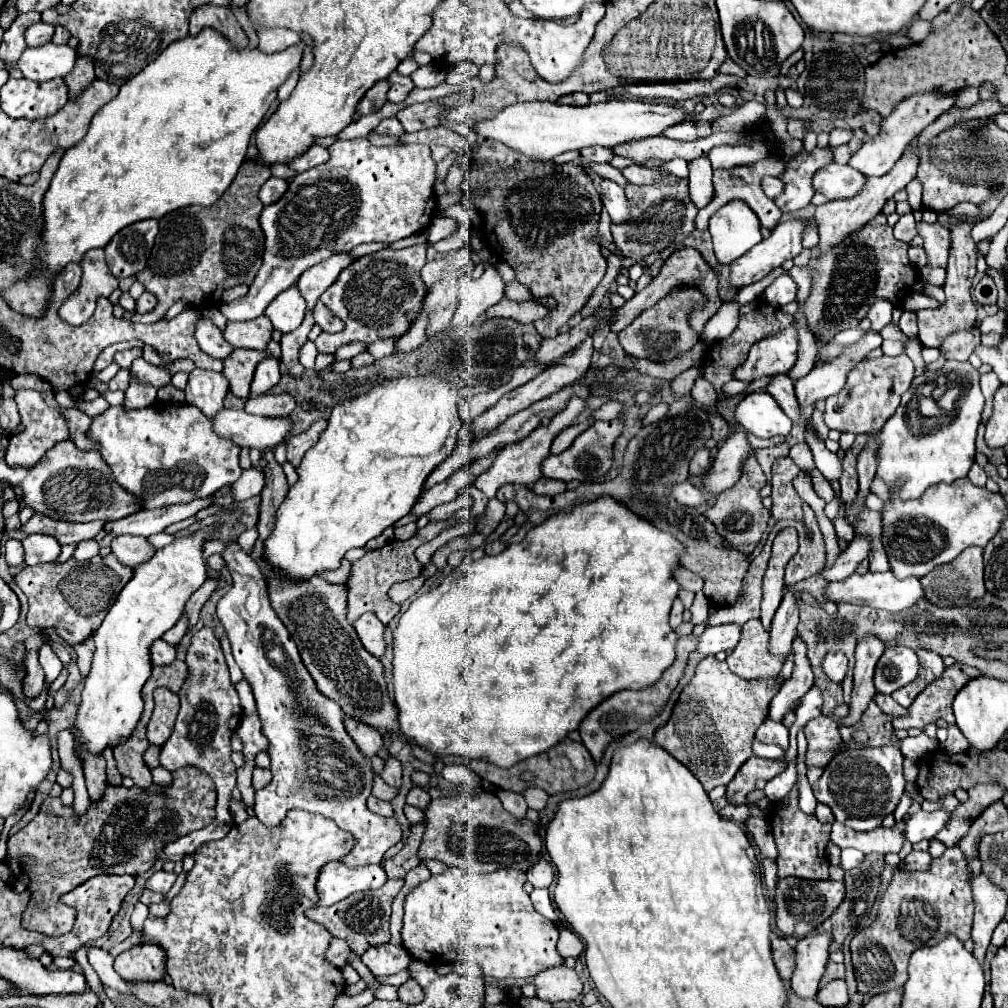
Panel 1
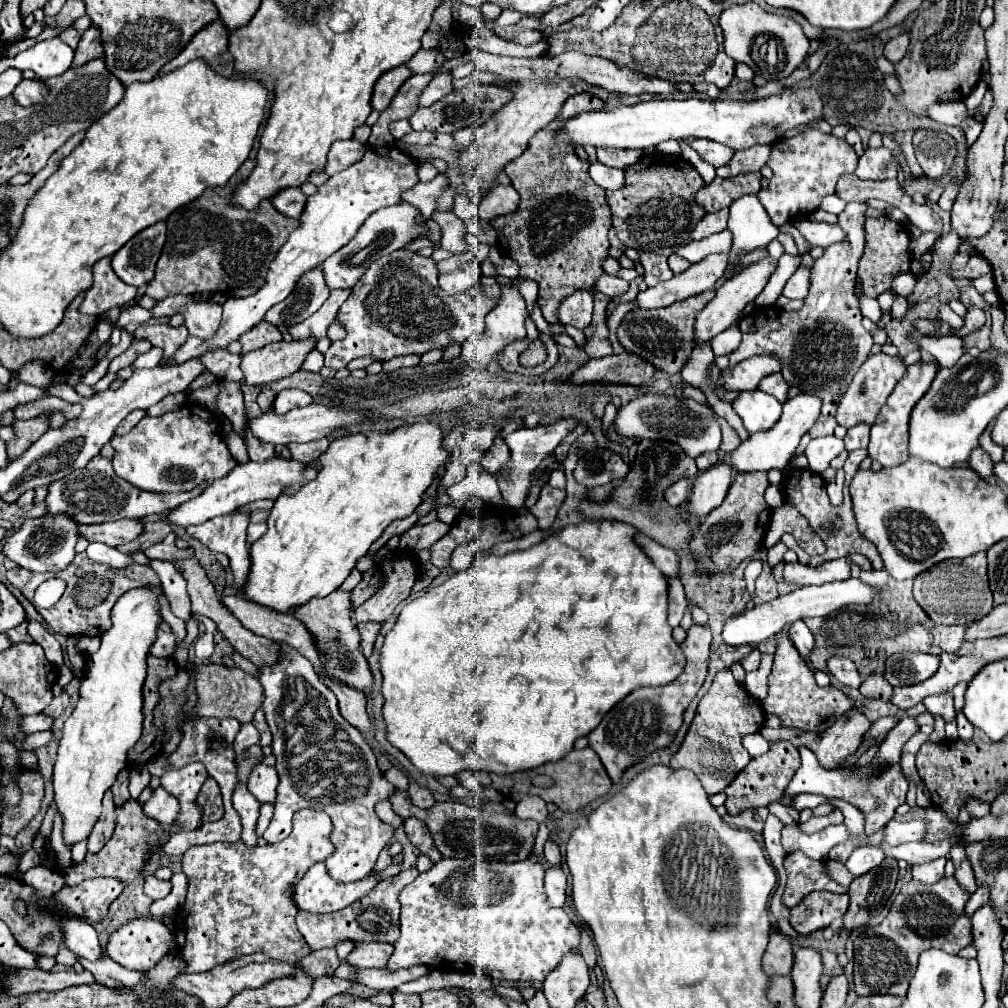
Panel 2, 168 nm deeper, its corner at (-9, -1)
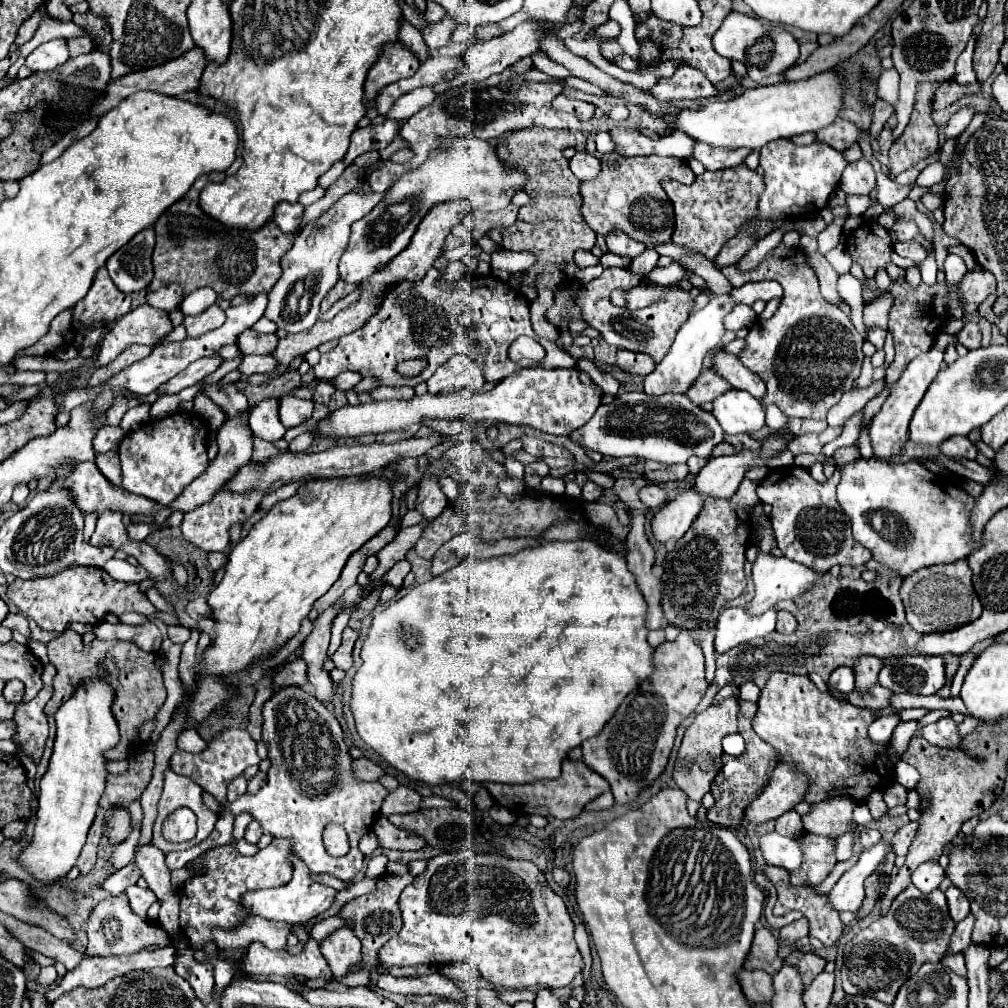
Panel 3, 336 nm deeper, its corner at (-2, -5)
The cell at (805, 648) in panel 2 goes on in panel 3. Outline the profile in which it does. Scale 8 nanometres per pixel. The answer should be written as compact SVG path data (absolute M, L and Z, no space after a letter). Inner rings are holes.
M780 610L778 624L776 624L776 632L778 634L794 634L796 632L796 618L790 612Z

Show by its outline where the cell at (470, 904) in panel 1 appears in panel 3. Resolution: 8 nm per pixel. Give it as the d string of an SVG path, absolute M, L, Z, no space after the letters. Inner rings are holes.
M454 852L454 854L440 854L434 856L432 860L428 860L426 870L414 878L414 882L400 894L398 906L402 910L402 930L390 938L382 948L380 948L380 966L362 966L358 972L350 972L342 978L342 984L348 988L354 986L370 986L372 984L372 974L388 974L388 970L392 966L416 966L416 964L428 964L428 966L444 966L444 964L452 964L452 962L466 962L472 964L480 970L482 978L488 980L490 984L494 984L496 988L510 988L510 990L522 990L522 988L564 988L572 982L572 978L582 970L582 956L576 948L574 942L574 924L570 920L570 914L566 910L566 904L562 902L562 898L550 890L544 872L540 872L532 862L526 860L514 860L514 858L506 858L500 854L474 854L472 858L466 860L464 852Z

